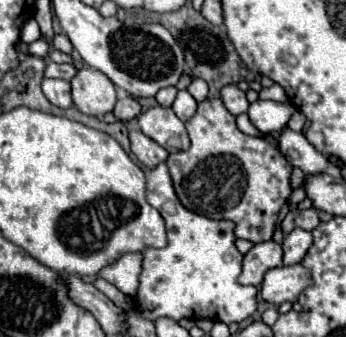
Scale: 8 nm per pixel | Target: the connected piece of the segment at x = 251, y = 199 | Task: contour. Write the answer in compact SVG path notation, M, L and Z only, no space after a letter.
M206 98L200 102L194 118L186 122L186 130L192 146L184 152L170 154L166 160L180 202L196 214L214 220L234 220L238 238L254 244L272 240L278 214L292 192L292 166L288 160L264 138L240 132L236 118L226 110L220 98Z

